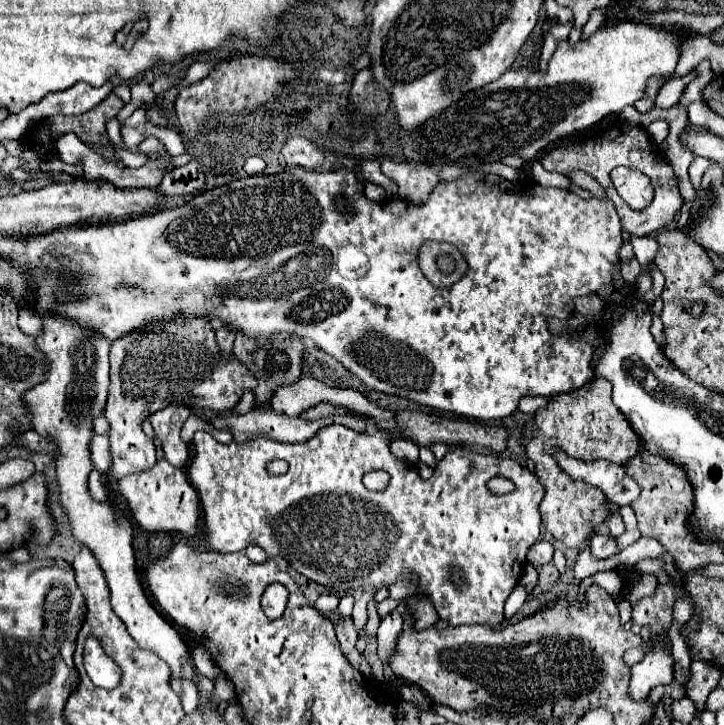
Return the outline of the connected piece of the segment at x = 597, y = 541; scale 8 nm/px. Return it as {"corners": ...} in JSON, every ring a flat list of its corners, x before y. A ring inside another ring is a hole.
{"corners":[[594,535,592,541,590,541,590,553,592,557,596,559,608,559,612,557,614,553,618,553,618,547,616,547,616,541,612,537,606,537,606,535]]}

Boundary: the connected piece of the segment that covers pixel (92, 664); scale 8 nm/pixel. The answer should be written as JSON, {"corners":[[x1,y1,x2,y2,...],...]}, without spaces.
{"corners":[[88,637,84,645,84,669,98,687,112,689,120,681,120,669,114,665,114,661,110,661,100,643,92,637]]}

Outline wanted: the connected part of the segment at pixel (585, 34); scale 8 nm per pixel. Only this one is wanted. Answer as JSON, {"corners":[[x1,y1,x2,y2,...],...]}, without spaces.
{"corners":[[594,11,592,13,592,17,590,17,590,21,584,25,584,29,582,29,582,39,588,39,596,29,600,29,600,25,604,23,604,19,606,19,606,13,604,11]]}

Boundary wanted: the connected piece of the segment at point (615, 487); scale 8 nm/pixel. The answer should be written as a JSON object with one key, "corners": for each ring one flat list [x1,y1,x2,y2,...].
{"corners":[[556,451,554,457,566,473,570,473,574,479,582,479,582,481,588,481,590,485,600,487,606,493,606,497,618,507,632,505,632,501,636,501,640,495,640,487,624,471,622,465,616,465,606,459,584,463,568,457,564,451,560,453]]}

